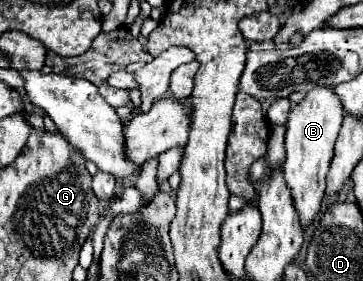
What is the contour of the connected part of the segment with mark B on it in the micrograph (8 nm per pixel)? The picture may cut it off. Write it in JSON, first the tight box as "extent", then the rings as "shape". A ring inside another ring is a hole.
{"extent":[283,85,345,227],"shape":[[[319,85],[319,89],[311,89],[305,99],[291,109],[287,119],[287,135],[285,149],[287,159],[283,163],[285,179],[291,187],[295,207],[301,217],[301,225],[307,227],[315,215],[321,211],[321,201],[325,193],[325,177],[333,159],[333,145],[337,133],[341,129],[345,111],[339,97],[333,91],[333,85]]]}

